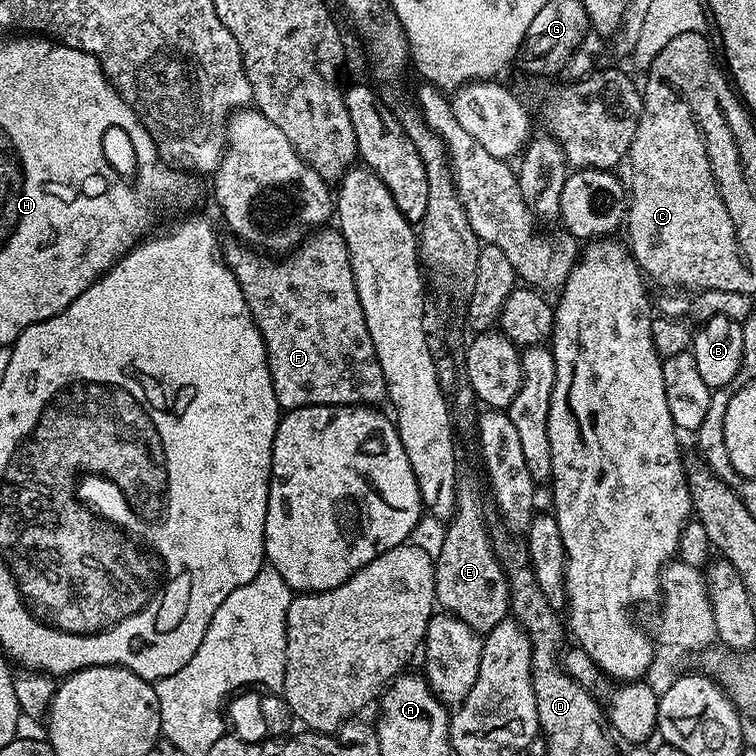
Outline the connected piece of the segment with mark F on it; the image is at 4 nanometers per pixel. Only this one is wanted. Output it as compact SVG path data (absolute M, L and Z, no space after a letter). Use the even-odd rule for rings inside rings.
M324 226L313 231L299 248L283 258L269 258L257 249L243 243L225 243L222 248L224 264L232 271L234 278L238 278L238 286L242 286L242 298L246 298L246 306L250 306L250 314L258 326L264 339L266 354L268 355L268 369L274 386L274 394L278 398L281 409L291 410L310 406L311 404L362 404L365 406L379 405L379 400L385 399L388 387L382 374L382 366L376 357L374 342L370 342L370 330L366 330L366 318L362 314L362 302L358 302L358 286L354 282L354 270L350 266L350 254L346 250L344 235L335 227Z

